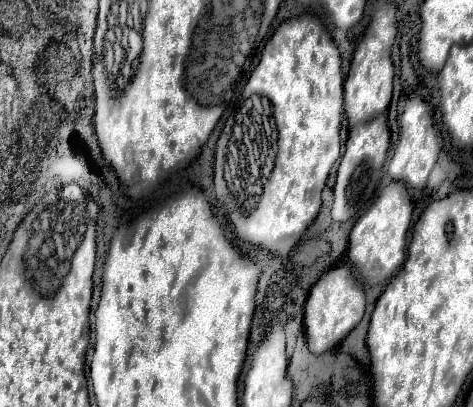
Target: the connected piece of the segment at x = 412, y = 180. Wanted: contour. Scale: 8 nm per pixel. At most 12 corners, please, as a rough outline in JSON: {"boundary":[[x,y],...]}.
{"boundary":[[423,96],[401,114],[387,166],[395,182],[425,188],[439,142]]}

